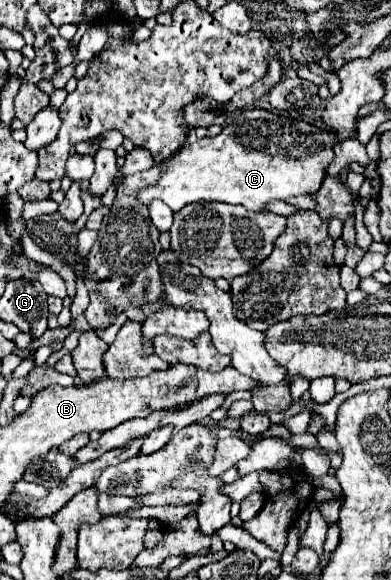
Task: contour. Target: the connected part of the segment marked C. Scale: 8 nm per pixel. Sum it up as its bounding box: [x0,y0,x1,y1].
[139,108,337,212]

